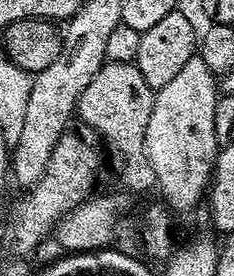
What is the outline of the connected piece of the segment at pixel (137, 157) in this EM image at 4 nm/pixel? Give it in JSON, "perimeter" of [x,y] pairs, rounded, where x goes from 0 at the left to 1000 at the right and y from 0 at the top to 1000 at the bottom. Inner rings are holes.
{"perimeter":[[[453,225],[419,254],[419,268],[402,268],[402,297],[385,297],[385,312],[368,312],[368,326],[350,326],[350,355],[325,377],[333,435],[346,435],[368,460],[397,464],[462,518],[466,543],[483,551],[479,609],[496,620],[517,674],[551,681],[564,696],[632,696],[667,681],[658,601],[641,601],[641,572],[624,558],[624,457],[641,442],[654,359],[658,322],[632,308],[624,283],[607,283],[577,228]]]}

